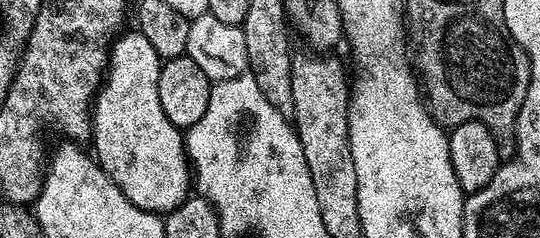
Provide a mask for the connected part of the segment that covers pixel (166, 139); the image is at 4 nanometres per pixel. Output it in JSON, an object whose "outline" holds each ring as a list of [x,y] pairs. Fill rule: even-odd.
{"outline":[[[139,30],[131,31],[117,36],[108,53],[104,83],[96,93],[92,109],[90,144],[96,147],[96,163],[114,181],[118,190],[122,190],[122,194],[126,194],[126,198],[134,202],[134,206],[147,212],[167,214],[190,195],[190,165],[188,152],[184,148],[185,133],[176,128],[170,118],[166,118],[162,102],[158,102],[158,74],[162,63],[160,56],[154,46],[150,46],[146,38],[142,38]]]}

